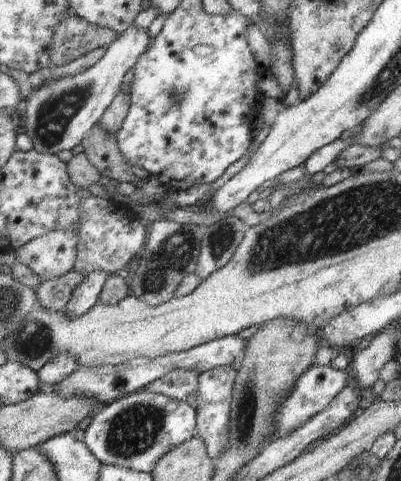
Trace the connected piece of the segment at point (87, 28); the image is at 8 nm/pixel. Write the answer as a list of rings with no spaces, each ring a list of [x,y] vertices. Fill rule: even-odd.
[[[80,16],[64,18],[56,27],[50,50],[53,66],[65,66],[95,49],[108,47],[115,34],[109,27],[88,23]]]

